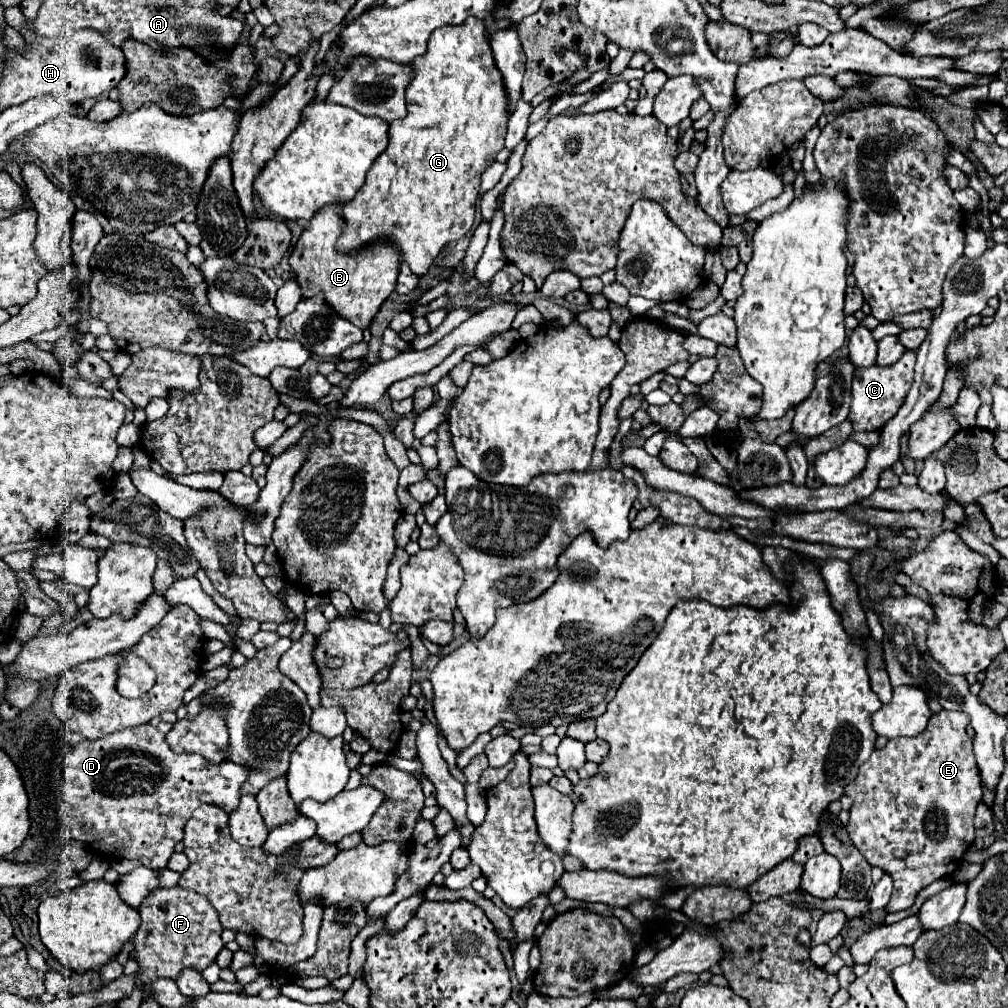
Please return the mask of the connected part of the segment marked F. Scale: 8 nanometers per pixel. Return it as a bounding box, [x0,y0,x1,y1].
[131,887,223,983]

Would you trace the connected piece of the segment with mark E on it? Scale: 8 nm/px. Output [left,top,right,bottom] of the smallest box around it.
[845,711,981,913]

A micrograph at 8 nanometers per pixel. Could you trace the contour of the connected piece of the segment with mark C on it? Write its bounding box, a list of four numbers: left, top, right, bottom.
[849,351,915,431]

